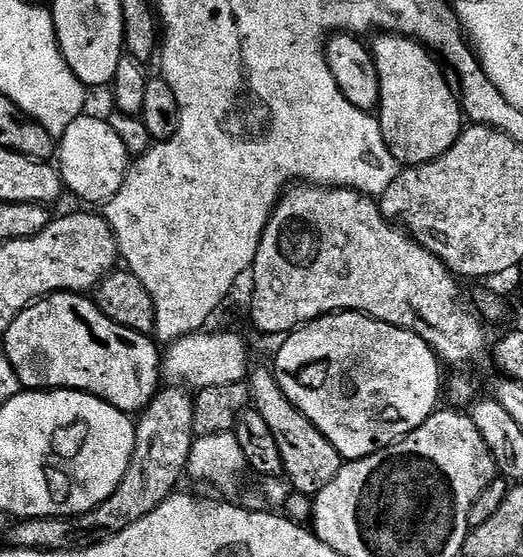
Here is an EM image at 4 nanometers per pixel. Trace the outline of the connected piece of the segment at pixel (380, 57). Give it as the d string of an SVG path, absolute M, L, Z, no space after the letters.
M382 34L378 37L379 40L372 44L372 51L376 74L380 78L380 102L376 115L378 125L382 127L384 142L399 165L427 164L430 160L440 158L452 148L464 131L464 113L459 97L443 65L437 59L434 61L426 53L429 51L419 41L395 34Z

